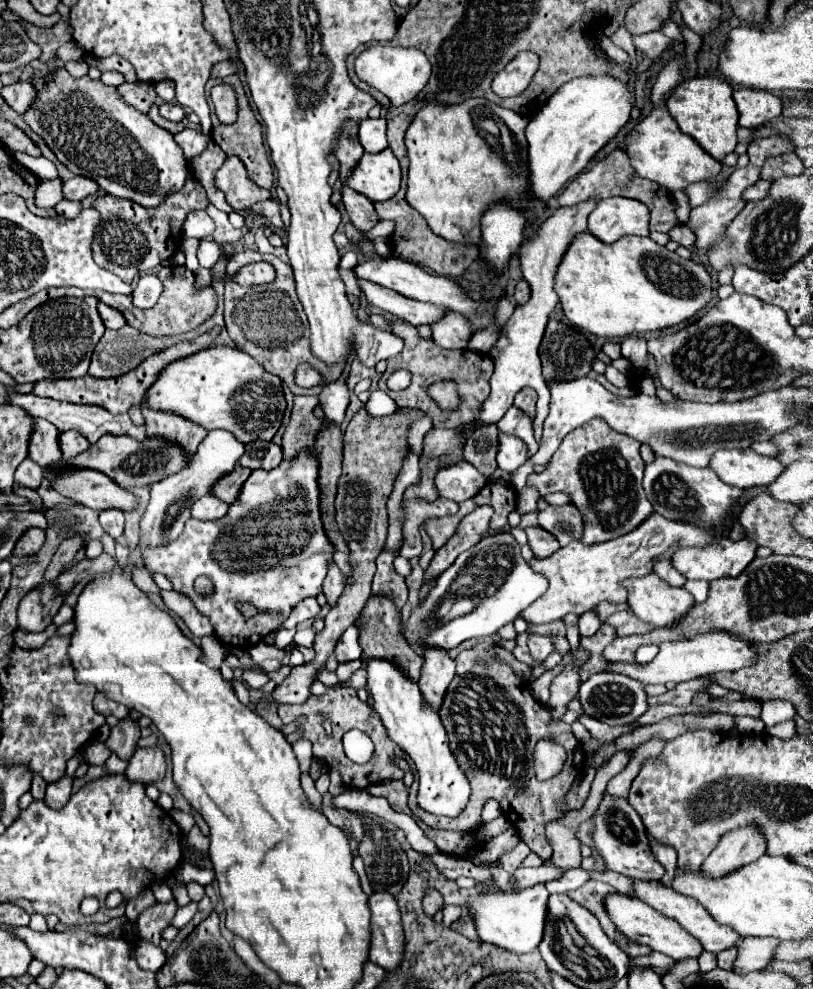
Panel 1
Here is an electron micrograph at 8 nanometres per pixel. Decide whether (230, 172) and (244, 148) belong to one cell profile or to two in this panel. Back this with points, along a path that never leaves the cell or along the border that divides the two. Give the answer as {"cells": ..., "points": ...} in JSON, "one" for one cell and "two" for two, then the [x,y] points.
{"cells":"two","points":[[227,157],[238,156],[248,171],[248,178],[254,184],[266,190],[274,190]]}

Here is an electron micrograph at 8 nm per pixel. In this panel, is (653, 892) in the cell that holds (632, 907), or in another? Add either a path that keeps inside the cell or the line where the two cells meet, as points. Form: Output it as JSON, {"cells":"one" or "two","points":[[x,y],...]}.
{"cells":"two","points":[[636,897],[660,912],[661,915],[676,920],[686,932],[689,932],[696,940],[700,941],[705,951]]}

